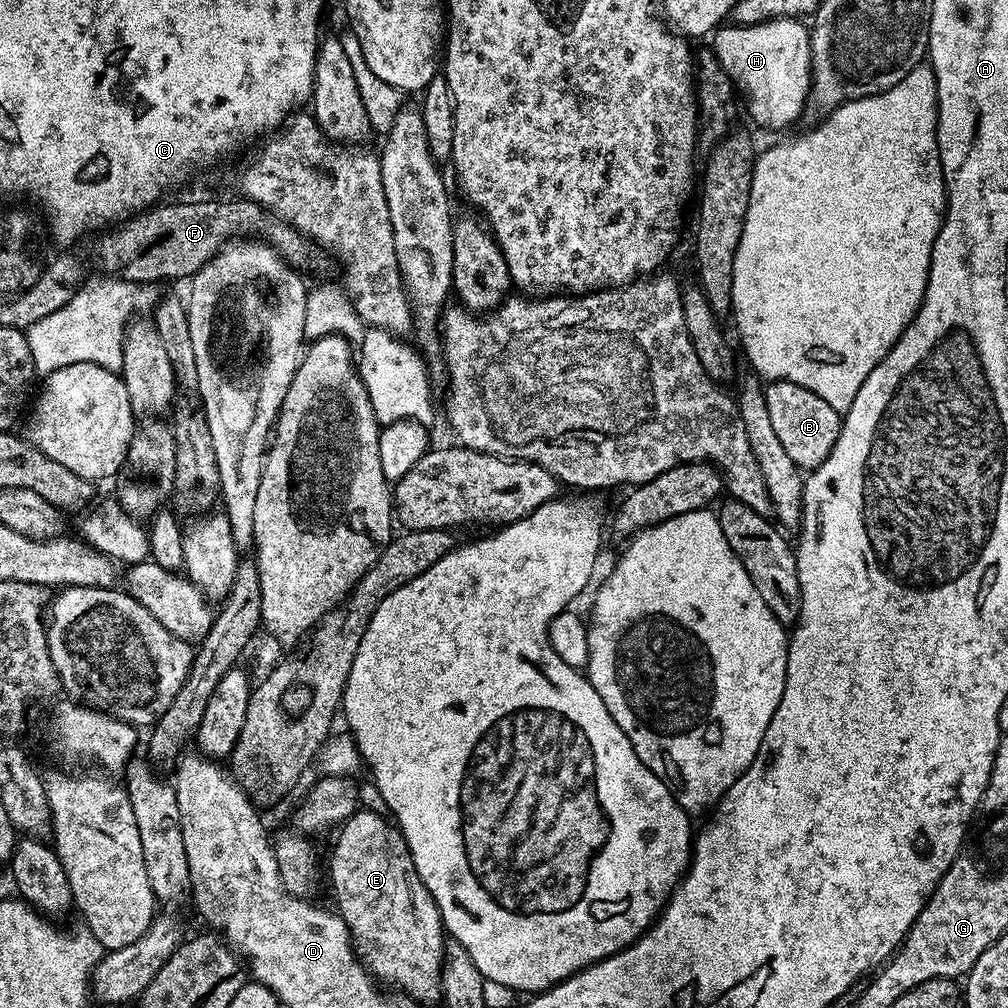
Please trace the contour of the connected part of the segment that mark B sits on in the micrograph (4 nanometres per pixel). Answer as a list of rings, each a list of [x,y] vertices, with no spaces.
[[[785,380],[769,381],[765,385],[764,397],[773,431],[777,434],[778,442],[784,447],[790,460],[806,472],[821,465],[833,449],[834,442],[837,441],[843,424],[841,413],[834,410],[813,391]]]

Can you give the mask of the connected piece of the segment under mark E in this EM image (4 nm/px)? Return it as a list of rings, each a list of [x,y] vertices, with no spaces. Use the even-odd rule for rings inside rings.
[[[364,808],[357,810],[348,820],[339,827],[337,831],[336,842],[332,848],[330,862],[328,868],[332,871],[332,892],[336,895],[335,911],[340,913],[340,917],[348,923],[348,931],[352,933],[353,941],[359,942],[358,955],[365,968],[372,973],[373,977],[381,985],[392,986],[388,984],[396,983],[401,993],[405,996],[412,997],[417,1002],[423,1000],[441,999],[440,994],[440,968],[444,965],[444,949],[446,947],[446,933],[444,931],[444,923],[440,917],[440,907],[434,902],[434,898],[426,890],[426,886],[422,882],[422,878],[418,878],[418,870],[414,866],[413,856],[410,854],[408,843],[405,841],[404,835],[401,834],[389,819],[388,821],[380,815]]]

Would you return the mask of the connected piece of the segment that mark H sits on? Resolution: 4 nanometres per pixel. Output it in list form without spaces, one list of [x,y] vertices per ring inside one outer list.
[[[803,19],[768,20],[765,24],[747,26],[721,26],[711,33],[711,51],[726,70],[733,85],[744,95],[748,112],[760,128],[788,128],[801,119],[808,88],[812,84],[812,55],[810,54],[810,28]]]

